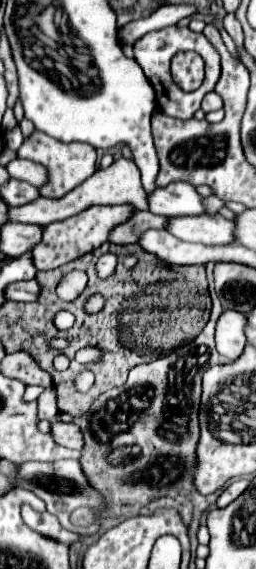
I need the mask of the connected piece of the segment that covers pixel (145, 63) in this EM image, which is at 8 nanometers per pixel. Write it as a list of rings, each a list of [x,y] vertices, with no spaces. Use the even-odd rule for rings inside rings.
[[[171,25],[171,27],[165,27],[165,29],[159,29],[159,31],[153,31],[153,33],[147,33],[143,35],[135,45],[133,45],[133,53],[135,53],[135,61],[141,65],[141,69],[145,71],[147,79],[151,81],[153,89],[155,89],[155,97],[157,97],[157,107],[169,115],[169,117],[175,117],[175,119],[191,119],[195,115],[195,111],[201,107],[201,99],[215,89],[215,83],[219,81],[219,75],[221,75],[221,63],[219,63],[219,53],[215,51],[215,47],[205,39],[203,33],[193,33],[189,27],[177,27],[177,25]],[[177,51],[197,51],[203,61],[205,61],[205,81],[203,85],[197,89],[197,91],[191,91],[191,93],[185,93],[181,91],[175,81],[171,79],[171,73],[169,73],[169,61],[171,57],[177,53]]]

